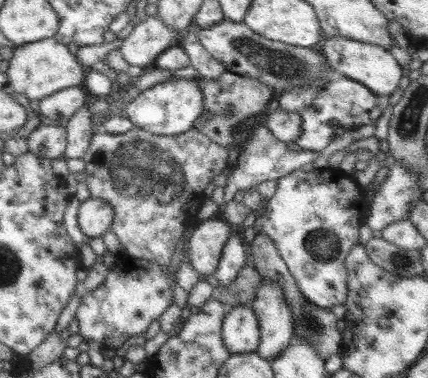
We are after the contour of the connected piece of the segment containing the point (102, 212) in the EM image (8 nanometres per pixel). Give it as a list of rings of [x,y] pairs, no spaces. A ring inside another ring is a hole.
[[[90,197],[80,202],[77,217],[83,235],[92,240],[102,237],[105,231],[110,229],[114,211],[107,201]]]

